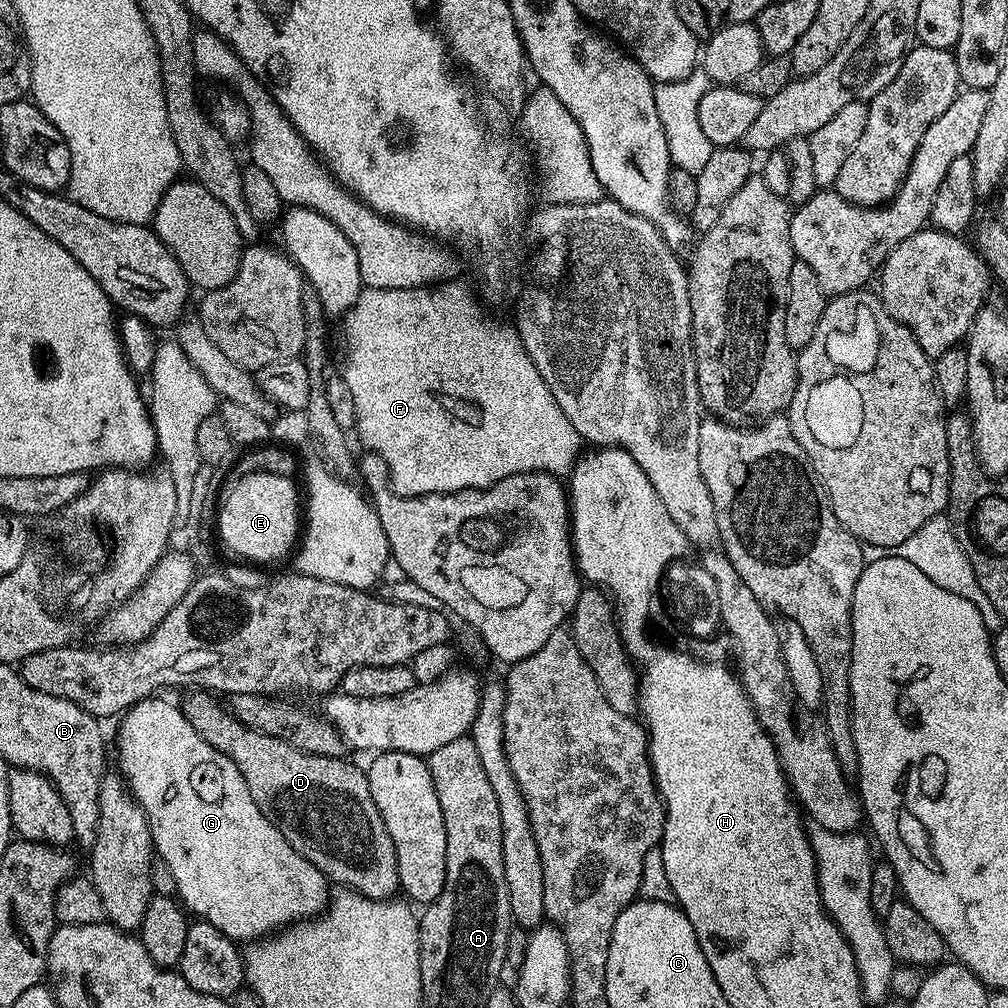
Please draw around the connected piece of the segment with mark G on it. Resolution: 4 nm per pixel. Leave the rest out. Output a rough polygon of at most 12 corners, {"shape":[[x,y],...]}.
{"shape":[[177,705],[123,713],[120,765],[193,917],[237,942],[330,881]]}

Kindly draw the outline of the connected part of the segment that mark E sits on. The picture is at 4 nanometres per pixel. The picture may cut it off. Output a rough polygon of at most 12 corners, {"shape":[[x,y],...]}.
{"shape":[[246,474],[220,508],[233,557],[268,566],[302,528],[296,482]]}

